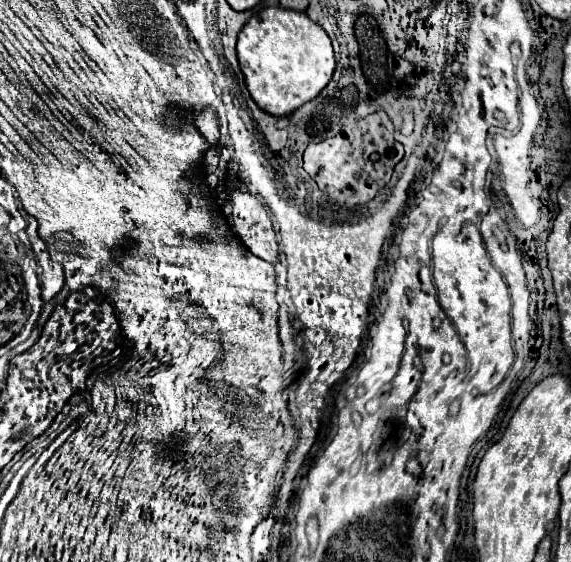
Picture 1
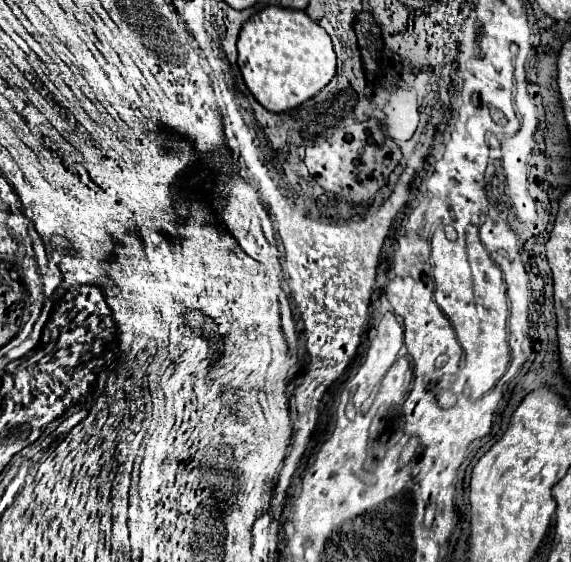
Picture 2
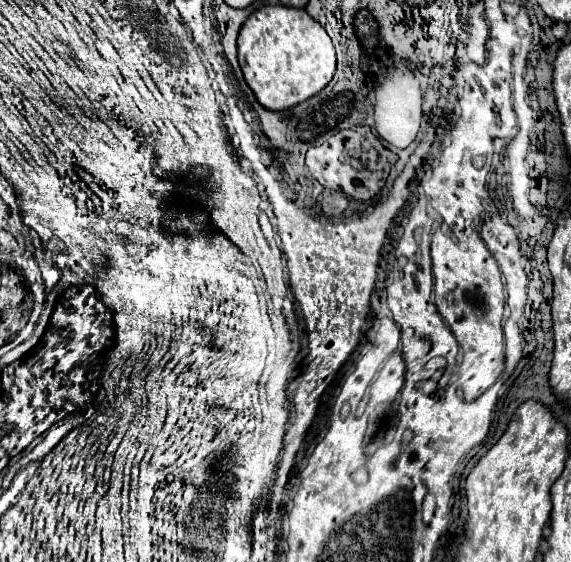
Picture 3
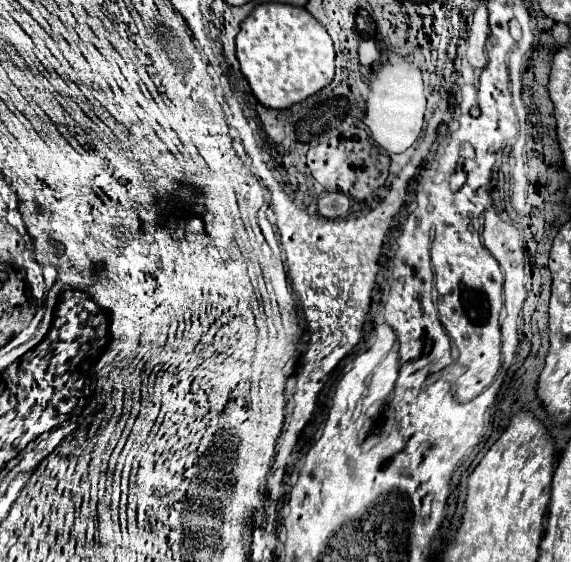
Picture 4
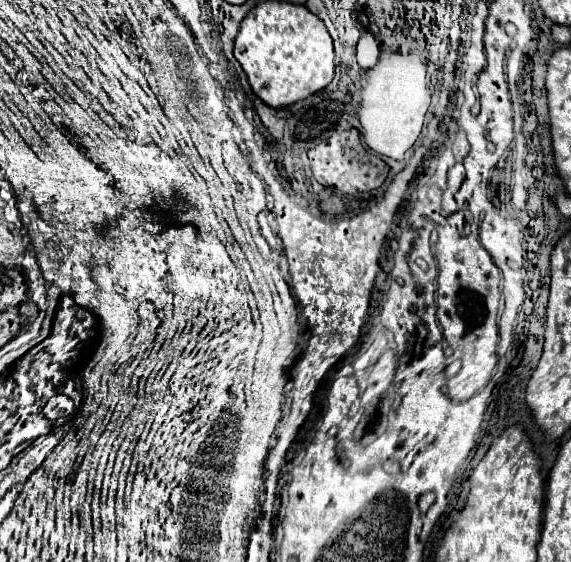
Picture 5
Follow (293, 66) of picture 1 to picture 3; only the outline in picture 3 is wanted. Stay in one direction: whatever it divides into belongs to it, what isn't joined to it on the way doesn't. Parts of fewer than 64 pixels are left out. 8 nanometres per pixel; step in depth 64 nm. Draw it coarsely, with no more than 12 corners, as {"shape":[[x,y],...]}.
{"shape":[[266,4],[238,34],[258,102],[288,110],[336,72],[306,10]]}

